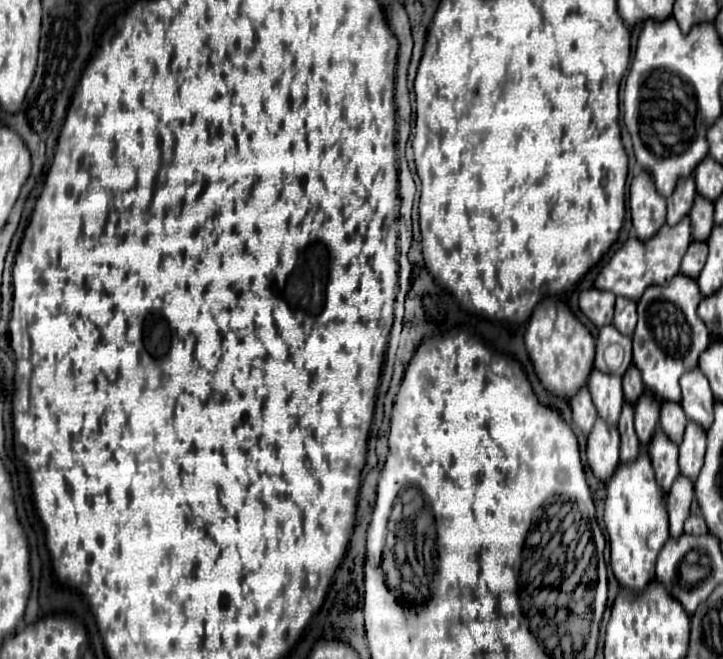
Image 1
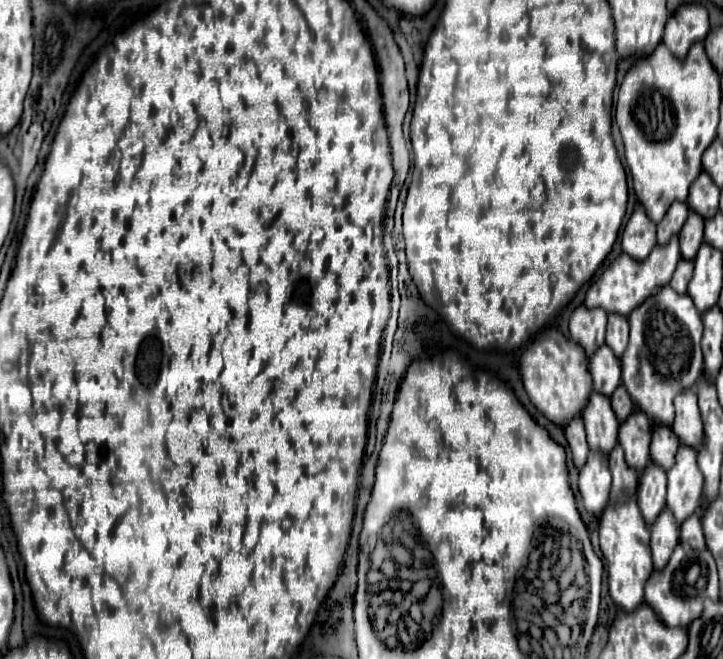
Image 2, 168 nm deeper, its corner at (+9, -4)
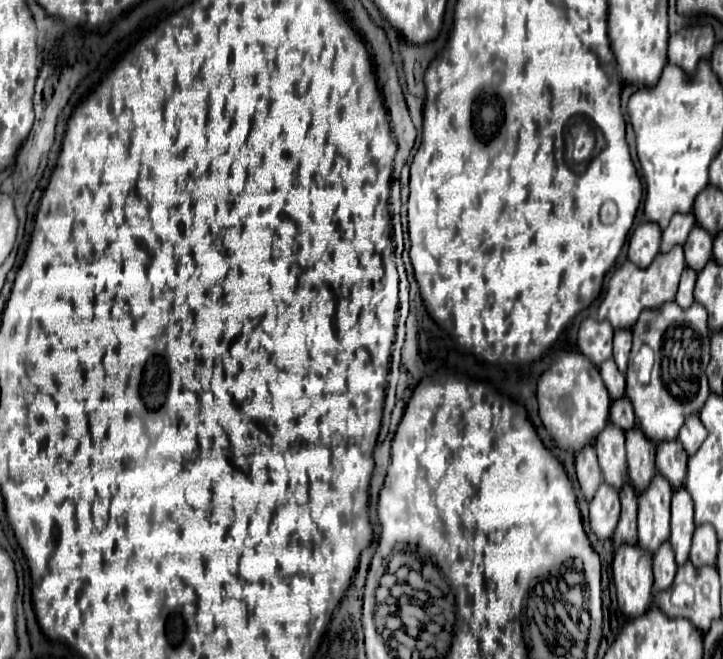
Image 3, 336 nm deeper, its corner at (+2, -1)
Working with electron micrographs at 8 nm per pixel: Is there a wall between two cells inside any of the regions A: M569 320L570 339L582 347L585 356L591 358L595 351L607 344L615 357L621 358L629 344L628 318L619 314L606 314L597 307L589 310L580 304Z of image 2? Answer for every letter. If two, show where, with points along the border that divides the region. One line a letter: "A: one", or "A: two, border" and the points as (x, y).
A: two, border (608, 314), (605, 330), (606, 343)

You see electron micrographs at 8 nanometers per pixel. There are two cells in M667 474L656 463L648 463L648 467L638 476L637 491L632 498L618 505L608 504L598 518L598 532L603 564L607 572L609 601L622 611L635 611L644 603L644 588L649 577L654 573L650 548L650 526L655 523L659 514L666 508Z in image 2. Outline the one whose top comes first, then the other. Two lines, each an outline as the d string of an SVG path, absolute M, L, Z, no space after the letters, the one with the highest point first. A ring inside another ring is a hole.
M653 462L648 463L648 467L638 476L635 496L641 518L647 526L652 526L666 508L667 484L666 471Z
M636 496L618 505L608 504L598 518L603 564L607 572L609 601L622 611L635 611L644 603L644 588L654 573L650 548L650 526L641 518Z

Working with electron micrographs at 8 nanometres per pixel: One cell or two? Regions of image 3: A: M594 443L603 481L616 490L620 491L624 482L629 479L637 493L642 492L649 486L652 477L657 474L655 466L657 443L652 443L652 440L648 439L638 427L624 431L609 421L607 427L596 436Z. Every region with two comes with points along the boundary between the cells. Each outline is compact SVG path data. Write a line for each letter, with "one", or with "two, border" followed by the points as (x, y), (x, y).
A: two, border (625, 431), (624, 449), (626, 453), (627, 478)

